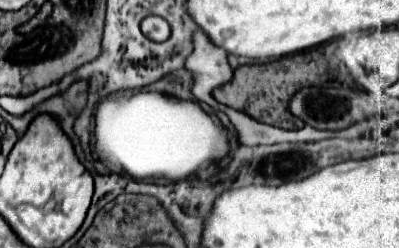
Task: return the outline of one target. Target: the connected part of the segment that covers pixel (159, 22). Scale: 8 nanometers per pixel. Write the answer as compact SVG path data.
M148 16L142 20L142 32L154 42L164 42L168 38L168 24L160 16Z

